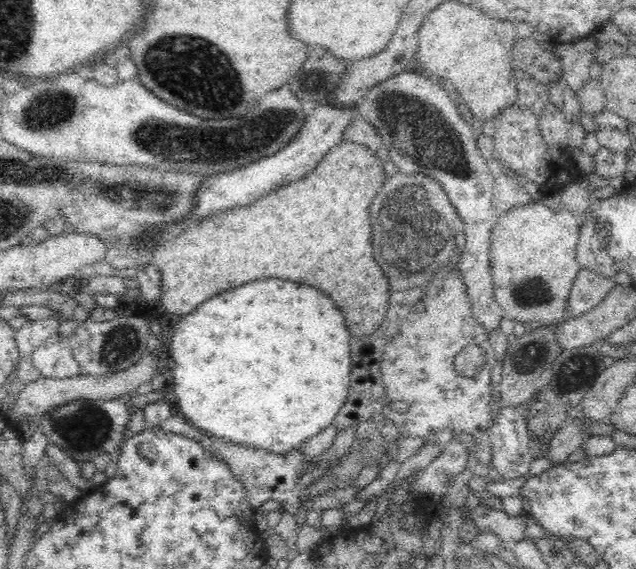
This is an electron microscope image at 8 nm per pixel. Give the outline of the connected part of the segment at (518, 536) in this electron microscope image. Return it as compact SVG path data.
M479 504L471 513L469 518L479 533L496 534L509 545L525 539L526 522L530 518L527 511L518 516L510 516L502 510L486 508Z

